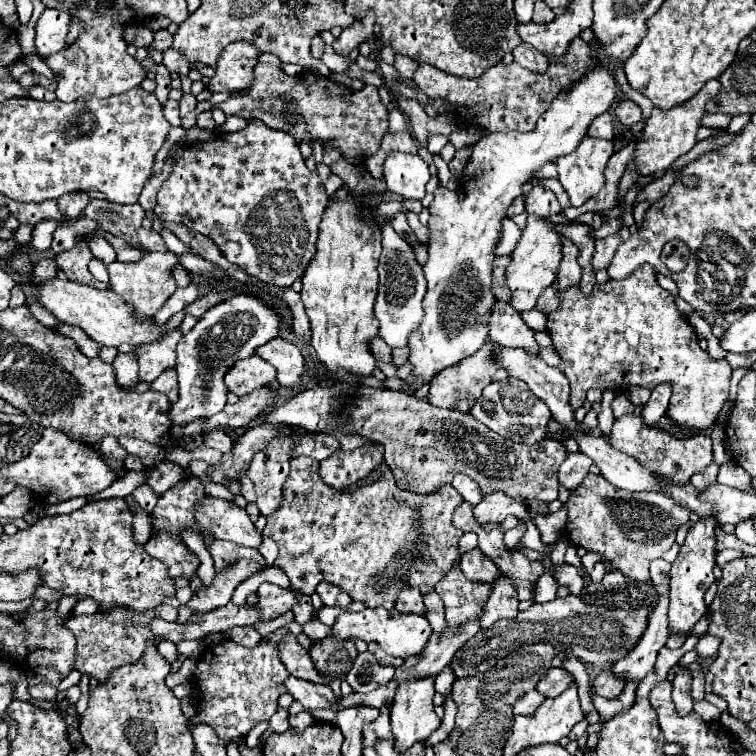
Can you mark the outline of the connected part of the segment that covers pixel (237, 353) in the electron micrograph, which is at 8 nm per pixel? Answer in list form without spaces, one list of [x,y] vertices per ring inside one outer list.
[[[238,294],[222,304],[210,308],[198,324],[182,336],[176,346],[178,362],[178,402],[170,404],[170,422],[172,426],[186,426],[200,418],[210,418],[218,414],[226,406],[228,388],[224,384],[224,374],[234,366],[236,360],[250,358],[258,346],[266,344],[274,336],[278,336],[278,314],[260,302],[254,296]]]

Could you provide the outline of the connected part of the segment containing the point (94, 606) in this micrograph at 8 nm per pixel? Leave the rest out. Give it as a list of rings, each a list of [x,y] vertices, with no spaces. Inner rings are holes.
[[[84,598],[84,600],[80,600],[76,606],[74,606],[74,616],[80,616],[80,614],[94,614],[94,612],[98,612],[98,600],[92,600],[92,598]]]

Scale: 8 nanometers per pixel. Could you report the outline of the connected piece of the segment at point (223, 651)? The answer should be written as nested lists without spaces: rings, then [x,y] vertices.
[[[278,628],[270,642],[260,642],[256,648],[244,648],[232,640],[222,640],[202,652],[196,662],[196,672],[192,674],[192,682],[202,694],[192,724],[208,724],[226,744],[244,744],[244,736],[258,722],[270,720],[278,710],[278,698],[286,692],[284,682],[290,676],[286,666],[278,660],[278,640],[284,634],[288,634],[288,630]]]

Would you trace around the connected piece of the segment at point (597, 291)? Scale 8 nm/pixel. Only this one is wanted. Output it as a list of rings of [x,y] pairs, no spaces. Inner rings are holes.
[[[650,264],[638,266],[624,280],[608,280],[604,284],[596,284],[590,296],[580,292],[580,286],[572,286],[564,292],[558,292],[560,308],[548,314],[546,330],[552,338],[554,350],[560,356],[560,372],[570,380],[570,406],[578,410],[584,404],[586,392],[590,388],[600,390],[616,390],[626,392],[630,386],[644,386],[648,390],[656,388],[662,382],[672,384],[672,398],[666,410],[666,416],[678,426],[686,430],[708,430],[716,418],[724,402],[728,400],[730,388],[730,366],[726,360],[712,360],[698,344],[698,336],[694,328],[688,324],[684,314],[676,308],[674,296],[666,292],[656,282],[656,270]],[[646,306],[656,306],[646,316]]]

